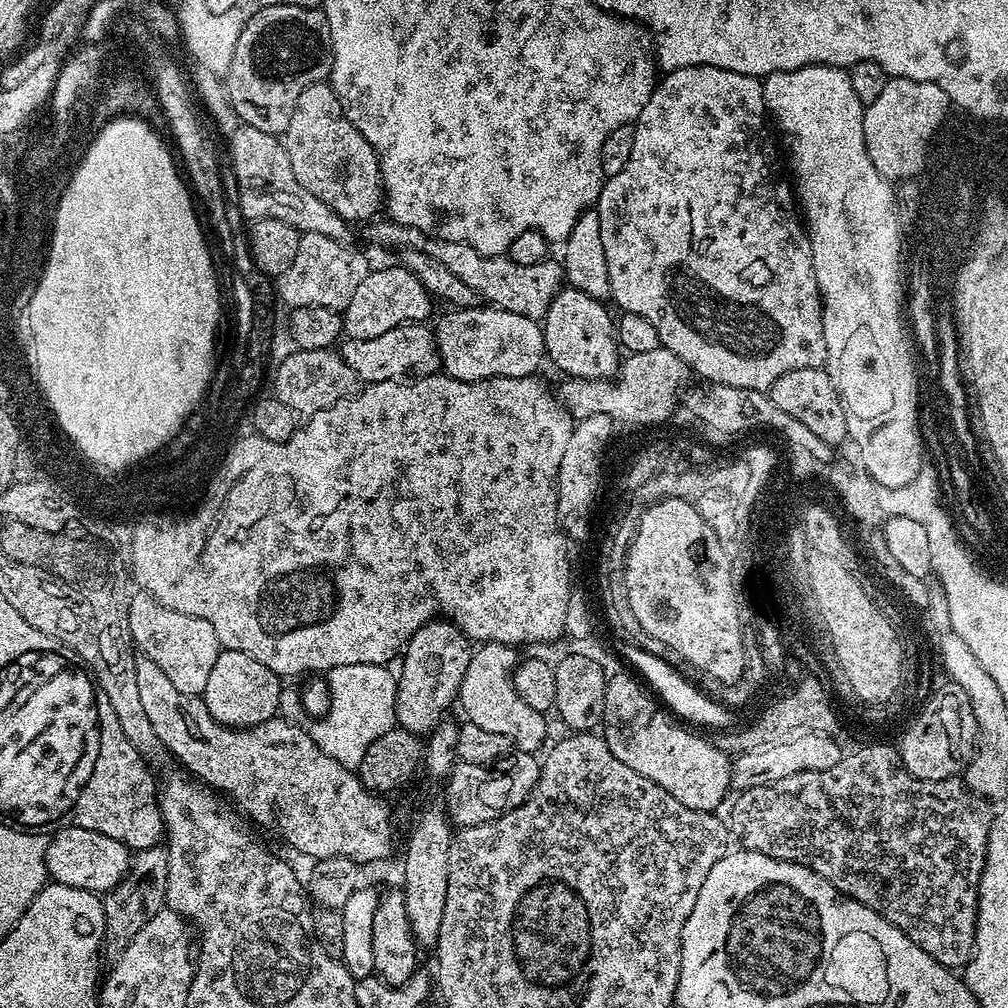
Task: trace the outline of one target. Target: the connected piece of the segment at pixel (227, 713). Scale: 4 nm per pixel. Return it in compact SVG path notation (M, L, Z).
M226 648L220 651L214 661L202 699L206 702L206 710L210 710L210 718L219 724L227 728L249 728L271 720L279 713L281 687L281 677L266 670L258 658L242 654L242 650Z

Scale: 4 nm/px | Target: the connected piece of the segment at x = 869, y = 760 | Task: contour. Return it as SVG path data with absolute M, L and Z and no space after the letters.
M868 744L857 752L841 755L838 766L830 766L830 770L806 770L802 774L789 774L788 777L778 782L770 782L770 786L754 786L750 790L739 793L731 801L732 820L730 819L730 832L733 837L740 839L739 847L749 852L761 852L775 860L790 860L793 864L801 864L812 868L830 886L834 886L843 896L862 902L870 910L874 910L886 922L890 922L910 942L922 946L934 962L938 962L944 968L953 970L963 969L964 965L972 958L976 950L976 911L978 910L978 898L980 897L980 879L984 869L984 859L988 849L990 838L990 826L994 815L994 808L983 796L976 795L971 788L964 785L963 779L951 780L919 780L914 778L904 768L900 760L899 747L888 744Z

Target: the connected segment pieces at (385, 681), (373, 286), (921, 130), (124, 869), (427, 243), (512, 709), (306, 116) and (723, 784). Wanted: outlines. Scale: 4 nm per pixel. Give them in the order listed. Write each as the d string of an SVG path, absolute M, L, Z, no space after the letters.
M359 664L338 666L326 673L328 709L321 720L314 721L306 728L322 754L330 754L330 758L342 766L359 769L370 742L375 742L377 738L382 738L382 734L397 727L397 677L390 669L383 664Z
M404 267L369 271L368 276L358 285L358 290L354 290L350 306L344 308L343 335L350 340L378 338L378 334L386 334L386 330L394 330L394 326L427 321L427 316L432 312L432 304L433 297L423 288L422 282Z
M893 76L882 94L866 105L862 130L870 160L889 182L899 182L909 172L916 172L923 160L924 141L928 140L944 112L946 90L934 82L914 82L910 78Z
M61 828L48 841L46 866L48 875L62 886L74 886L78 890L103 894L118 886L128 874L133 853L123 840L106 838L98 830L85 828Z
M376 218L367 225L364 236L372 244L381 244L384 248L401 250L404 248L417 248L426 254L438 258L442 265L450 270L454 277L460 278L466 286L476 292L481 301L487 302L491 307L508 310L510 313L520 314L534 321L541 321L550 302L560 291L563 279L563 265L554 258L543 260L540 263L523 266L503 256L480 256L474 246L466 246L462 242L449 240L435 240L433 236L422 234L422 230L402 226L390 218Z
M481 643L472 653L470 666L466 666L466 678L462 678L458 708L468 715L465 716L467 723L483 726L494 734L506 734L513 749L536 754L545 747L548 724L544 721L545 713L526 706L515 692L514 684L510 682L510 674L518 665L516 652L517 649L511 644Z
M321 82L302 90L282 143L294 169L294 178L298 178L314 198L322 198L343 220L368 222L379 213L376 212L379 208L381 211L385 199L380 159L354 122L346 118L331 83Z
M621 670L609 675L604 681L602 735L606 746L610 746L610 754L614 754L618 762L630 766L634 774L642 774L642 778L650 778L650 782L662 786L662 790L666 790L670 798L678 798L682 806L690 806L690 810L716 812L719 804L724 799L729 799L728 792L732 788L732 760L729 753L723 752L719 743L712 741L711 744L710 741L687 732L692 730L673 719L665 705L631 671L627 671Z

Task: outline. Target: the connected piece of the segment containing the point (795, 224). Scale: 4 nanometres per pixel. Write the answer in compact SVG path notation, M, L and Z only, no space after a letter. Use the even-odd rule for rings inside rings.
M705 64L664 72L659 77L655 90L650 94L650 102L642 106L642 114L634 121L636 130L634 151L630 153L626 166L618 170L618 174L605 179L604 186L600 190L600 198L594 205L594 208L612 210L616 216L620 216L620 222L626 220L626 226L622 228L626 236L618 236L616 240L614 236L602 236L602 247L606 250L606 270L610 276L611 303L616 303L621 313L638 314L646 318L646 322L651 322L654 330L658 330L662 347L682 358L682 362L686 362L695 375L696 372L700 375L701 381L738 386L759 392L771 389L772 384L778 382L782 374L790 374L790 370L824 368L828 363L826 338L822 326L824 310L820 303L820 287L814 274L812 247L808 241L805 225L798 215L798 200L794 195L793 185L785 173L785 177L780 173L780 156L776 153L778 140L770 127L768 115L769 110L764 101L764 85L755 76L738 74L734 70L722 70L718 66ZM640 204L644 216L642 220L648 220L650 226L658 214L658 232L650 230L648 234L638 234L642 230L634 228L638 226L640 220L638 218Z

